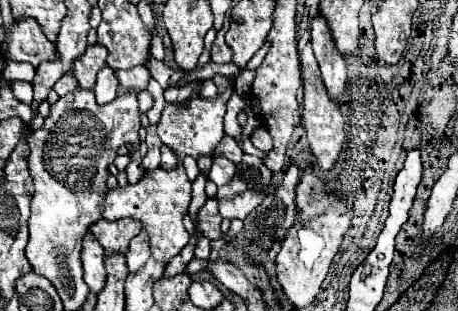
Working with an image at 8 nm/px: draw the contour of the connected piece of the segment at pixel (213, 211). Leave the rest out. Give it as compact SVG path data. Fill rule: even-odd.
M212 197L206 199L206 203L198 209L198 215L196 215L196 227L200 229L200 233L209 240L220 239L222 221L223 218L219 213L216 199L212 199Z

